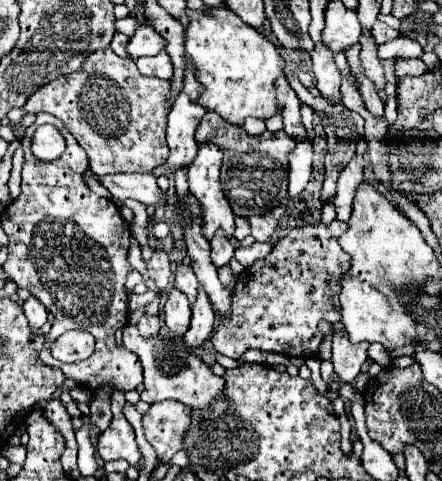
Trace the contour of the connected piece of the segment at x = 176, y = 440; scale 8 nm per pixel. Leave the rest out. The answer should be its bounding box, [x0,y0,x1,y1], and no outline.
[143,400,189,462]

